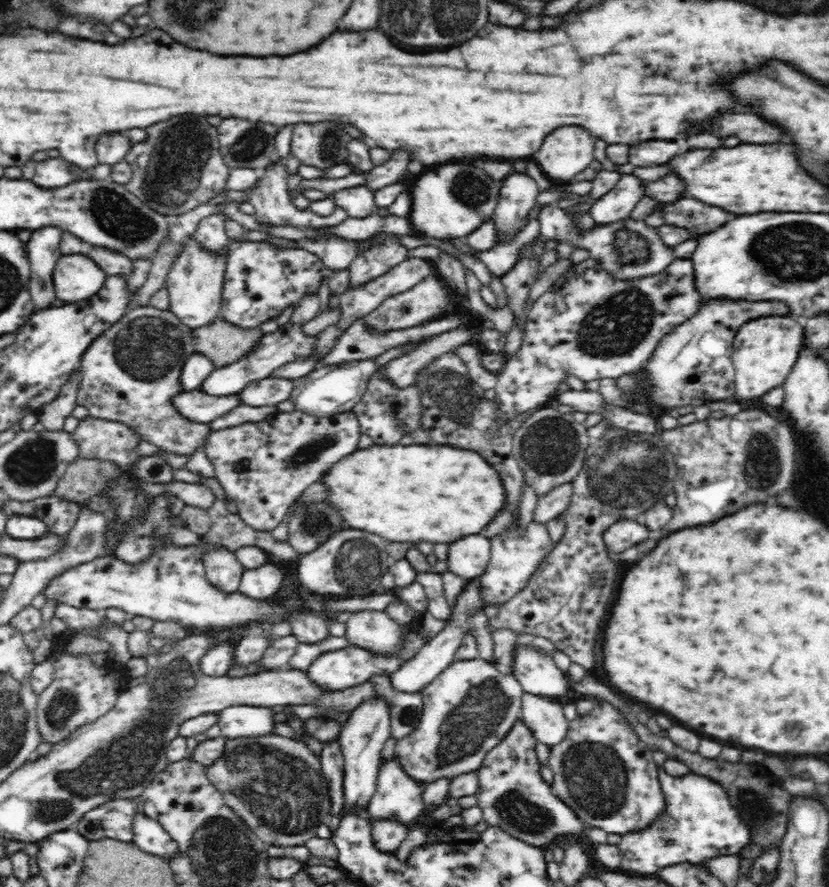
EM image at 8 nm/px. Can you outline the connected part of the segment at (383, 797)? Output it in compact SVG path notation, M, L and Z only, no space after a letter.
M394 755L391 761L380 764L377 787L368 805L368 818L374 823L376 818L393 818L411 828L415 818L425 813L426 801L423 800L424 783L415 780L410 773L404 771L400 759Z

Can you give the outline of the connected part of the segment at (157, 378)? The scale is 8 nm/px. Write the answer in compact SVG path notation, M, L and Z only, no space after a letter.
M150 305L130 308L81 354L75 369L80 375L77 404L85 406L89 416L121 422L132 427L133 434L140 435L142 440L155 444L161 450L180 456L194 454L206 443L207 436L212 432L211 425L204 424L203 421L188 420L172 404L175 396L183 392L180 382L182 367L189 355L195 353L192 338L190 328L175 313L169 312L169 309L158 309Z

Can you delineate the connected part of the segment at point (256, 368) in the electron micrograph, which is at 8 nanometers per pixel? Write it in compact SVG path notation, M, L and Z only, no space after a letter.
M286 324L286 326L278 328L274 334L268 334L264 338L260 336L256 346L246 353L245 356L229 364L222 365L220 368L215 368L211 375L201 384L200 389L211 393L212 396L224 396L226 393L242 393L242 390L250 383L270 377L270 374L276 368L280 368L280 366L284 366L288 362L294 362L298 357L312 354L314 352L312 348L314 348L314 338L304 336L300 326Z

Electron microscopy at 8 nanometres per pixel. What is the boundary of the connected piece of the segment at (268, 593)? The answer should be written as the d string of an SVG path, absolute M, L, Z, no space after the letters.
M266 563L253 570L244 570L239 592L252 599L265 600L274 596L284 586L285 572L281 566Z

